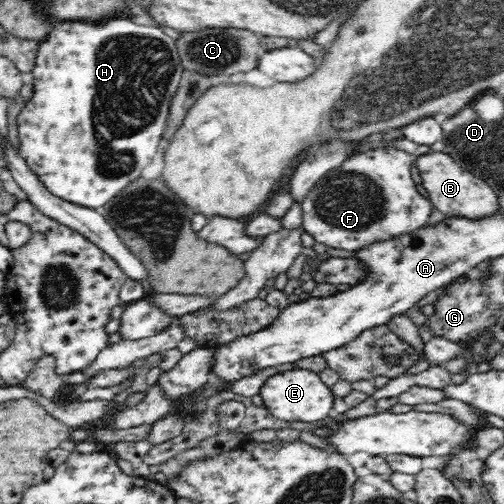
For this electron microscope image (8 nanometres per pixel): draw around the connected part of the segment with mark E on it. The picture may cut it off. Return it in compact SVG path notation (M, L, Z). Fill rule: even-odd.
M302 368L277 372L259 388L265 409L284 422L316 422L329 416L333 405L332 389L320 381L318 374Z

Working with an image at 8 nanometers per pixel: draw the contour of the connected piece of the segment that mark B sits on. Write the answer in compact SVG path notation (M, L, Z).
M442 152L420 154L416 156L414 166L420 174L422 186L428 190L428 196L434 208L438 208L445 216L478 218L478 216L494 214L498 210L496 194L492 192L492 188L481 178L476 178L470 172L466 172L448 154L442 154Z

